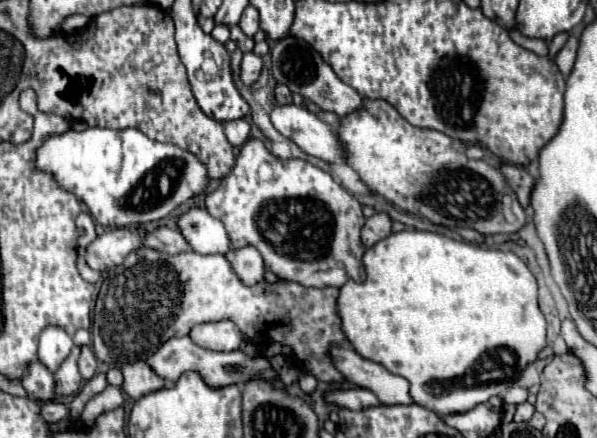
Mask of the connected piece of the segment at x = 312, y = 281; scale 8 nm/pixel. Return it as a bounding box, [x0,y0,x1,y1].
[205,139,367,287]

